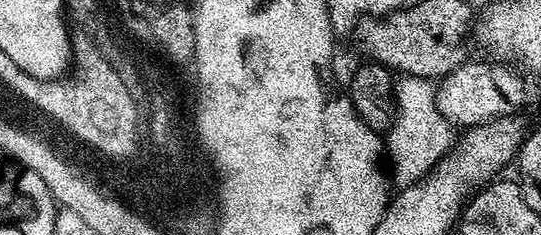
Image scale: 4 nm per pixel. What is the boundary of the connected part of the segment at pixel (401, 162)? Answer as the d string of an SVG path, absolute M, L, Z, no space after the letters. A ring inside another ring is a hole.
M404 76L395 83L396 117L392 129L387 131L392 139L392 170L401 178L401 183L411 184L429 174L437 162L454 145L454 127L438 112L436 86L429 79Z

